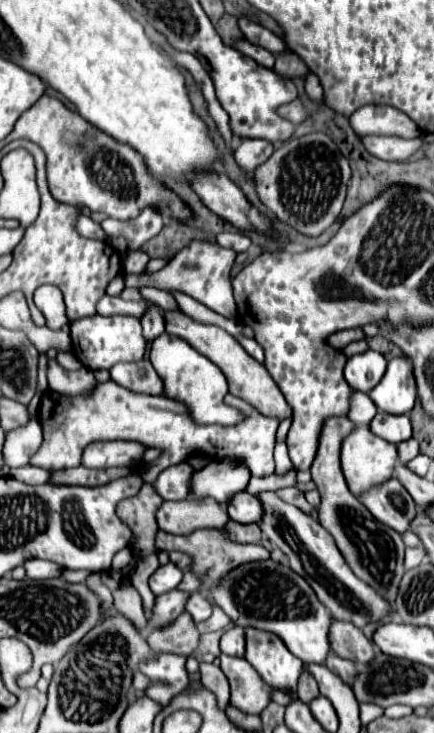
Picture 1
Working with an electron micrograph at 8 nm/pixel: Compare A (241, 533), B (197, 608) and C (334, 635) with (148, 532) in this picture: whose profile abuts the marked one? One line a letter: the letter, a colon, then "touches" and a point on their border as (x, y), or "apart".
A: apart
B: apart
C: apart

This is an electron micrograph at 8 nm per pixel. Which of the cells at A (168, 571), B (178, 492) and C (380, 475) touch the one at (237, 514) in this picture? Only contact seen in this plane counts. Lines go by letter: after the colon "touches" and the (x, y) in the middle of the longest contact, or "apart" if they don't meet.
A: apart
B: apart
C: apart

